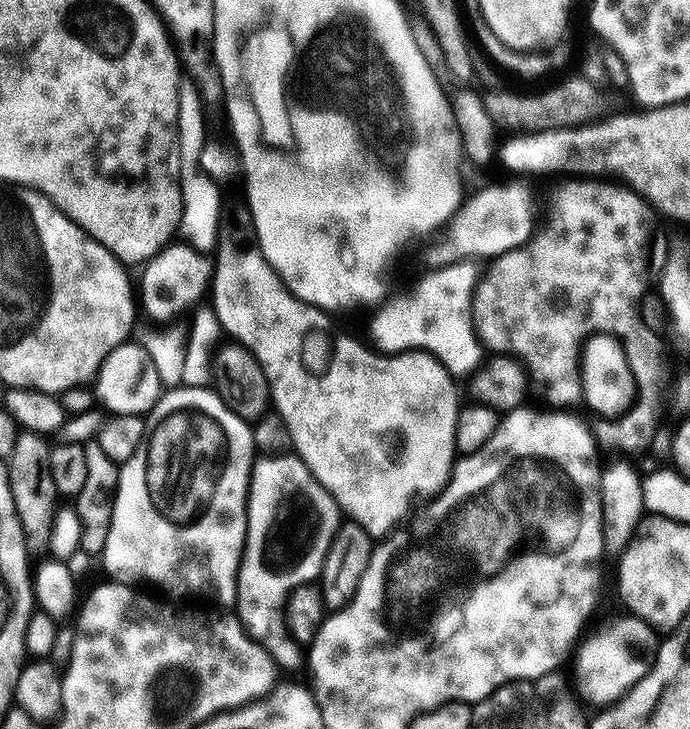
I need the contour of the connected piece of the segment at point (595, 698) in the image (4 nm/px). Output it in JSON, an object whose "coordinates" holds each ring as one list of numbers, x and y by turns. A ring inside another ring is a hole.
{"coordinates":[[631,614,623,615,606,621,601,628,594,629,592,633,589,631,579,641,578,647,575,649,574,659,571,661,571,664,573,663,572,680,576,683,577,694,588,704,600,704,596,706,611,706,615,704,621,696,626,695,647,674,650,667,649,657,655,653,658,647,657,629,651,628,645,620,639,620,636,616]]}

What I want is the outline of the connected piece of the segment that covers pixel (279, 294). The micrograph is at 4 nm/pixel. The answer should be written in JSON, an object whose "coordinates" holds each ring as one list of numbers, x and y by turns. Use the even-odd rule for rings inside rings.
{"coordinates":[[247,215,240,216,237,220,225,219,218,233,212,265,210,306,218,318,221,329,227,335,229,332,232,335,229,337,235,343,250,350,250,354,254,354,254,358,262,366,268,383,271,407,280,415,282,422,286,422,286,427,290,429,290,438,295,455,299,456,301,462,311,470,317,482,336,499,336,505,340,508,341,513,358,526,362,526,362,530,366,530,366,534,370,534,373,538,384,538,380,536,394,531,407,518,408,511,411,510,415,500,420,500,423,496,435,498,448,485,448,480,452,476,452,466,458,459,456,427,458,426,458,414,462,407,462,399,460,400,459,394,456,393,457,381,445,370,444,363,436,359,431,352,423,350,398,352,392,355,377,354,371,347,368,349,366,345,359,344,354,337,347,336,344,332,336,332,335,326,332,325,333,317,323,308,315,308,313,304,307,304,298,299,285,286,280,275,272,269,270,262,266,262,260,244,256,241,256,228]]}

